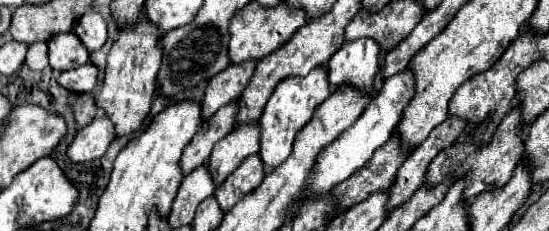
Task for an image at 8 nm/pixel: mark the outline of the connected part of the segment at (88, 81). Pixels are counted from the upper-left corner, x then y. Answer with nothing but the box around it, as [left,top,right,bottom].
[57,63,99,93]

